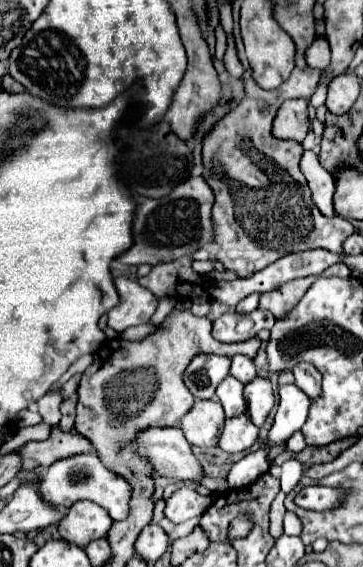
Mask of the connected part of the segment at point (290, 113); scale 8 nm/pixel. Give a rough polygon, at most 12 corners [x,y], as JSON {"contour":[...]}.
{"contour":[[309,99],[285,101],[273,135],[301,143],[309,131]]}

